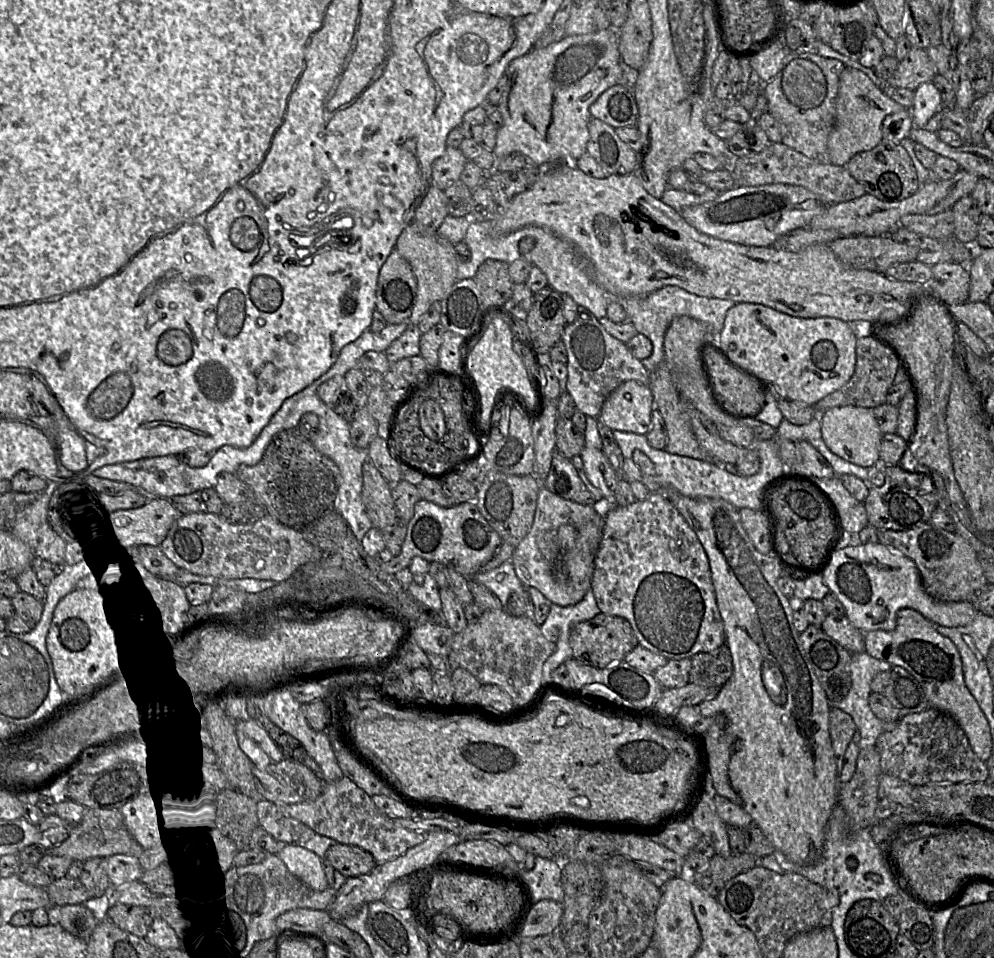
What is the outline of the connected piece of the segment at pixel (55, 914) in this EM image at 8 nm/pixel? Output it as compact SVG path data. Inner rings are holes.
M84 904L50 905L47 911L50 924L86 941L98 924L93 912Z

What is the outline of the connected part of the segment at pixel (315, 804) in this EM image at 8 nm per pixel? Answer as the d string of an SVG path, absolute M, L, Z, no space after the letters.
M346 776L325 783L321 794L313 801L276 805L316 833L330 837L336 842L356 845L368 851L377 863L400 856L409 848L421 843L426 835L396 824L394 818L383 813L375 805L372 797Z

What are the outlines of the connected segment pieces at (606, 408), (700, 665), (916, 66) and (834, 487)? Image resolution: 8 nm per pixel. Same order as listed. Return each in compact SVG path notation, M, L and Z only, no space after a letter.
M629 380L607 397L597 419L613 431L646 435L654 408L649 385Z
M726 645L713 652L697 653L690 659L689 683L703 687L722 687L732 675L732 655Z
M912 47L903 60L899 61L899 65L892 76L882 82L893 87L908 88L915 91L921 84L932 82L937 74L937 68L927 51Z
M817 478L815 481L831 496L835 502L845 528L849 533L858 533L868 524L866 508L843 485L840 478Z

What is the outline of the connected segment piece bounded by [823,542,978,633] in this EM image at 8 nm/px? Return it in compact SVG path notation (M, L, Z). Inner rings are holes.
M881 542L861 543L839 548L823 573L823 581L845 608L845 615L863 633L872 630L892 631L896 627L897 612L903 608L917 610L933 624L955 627L970 624L978 614L973 601L941 602L929 596L921 585L916 564L902 552Z

